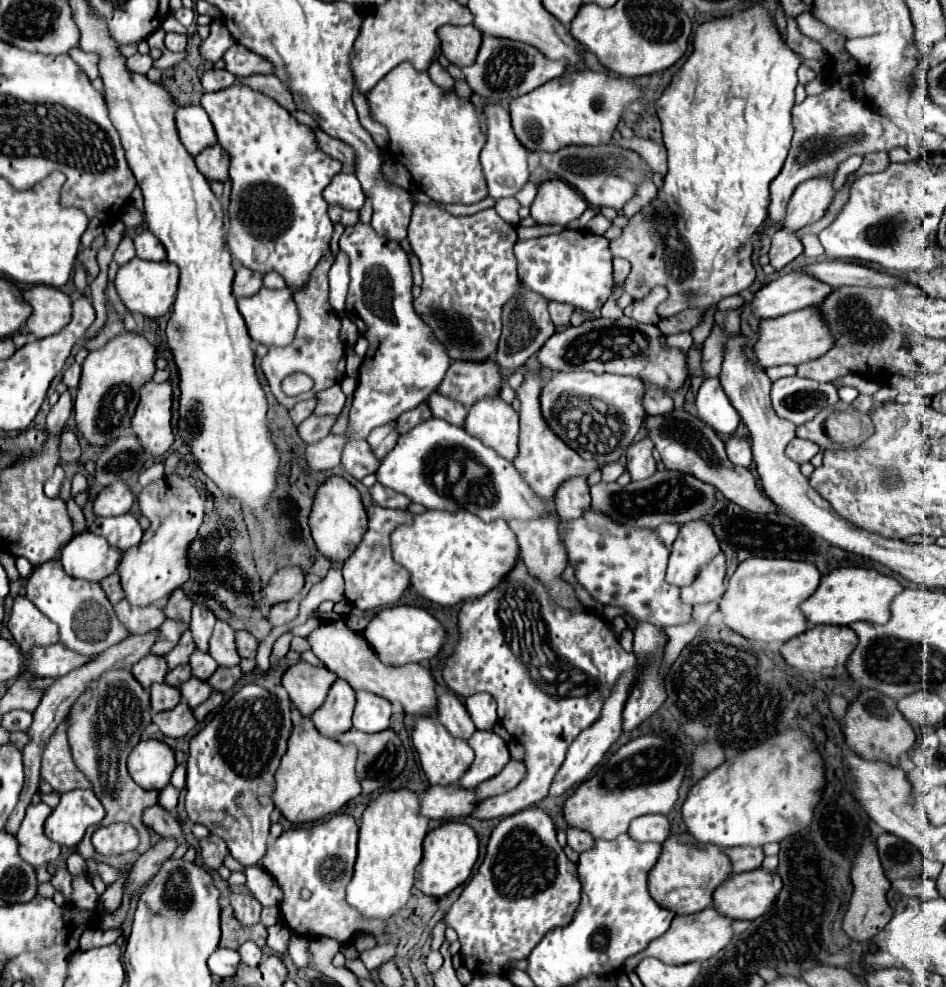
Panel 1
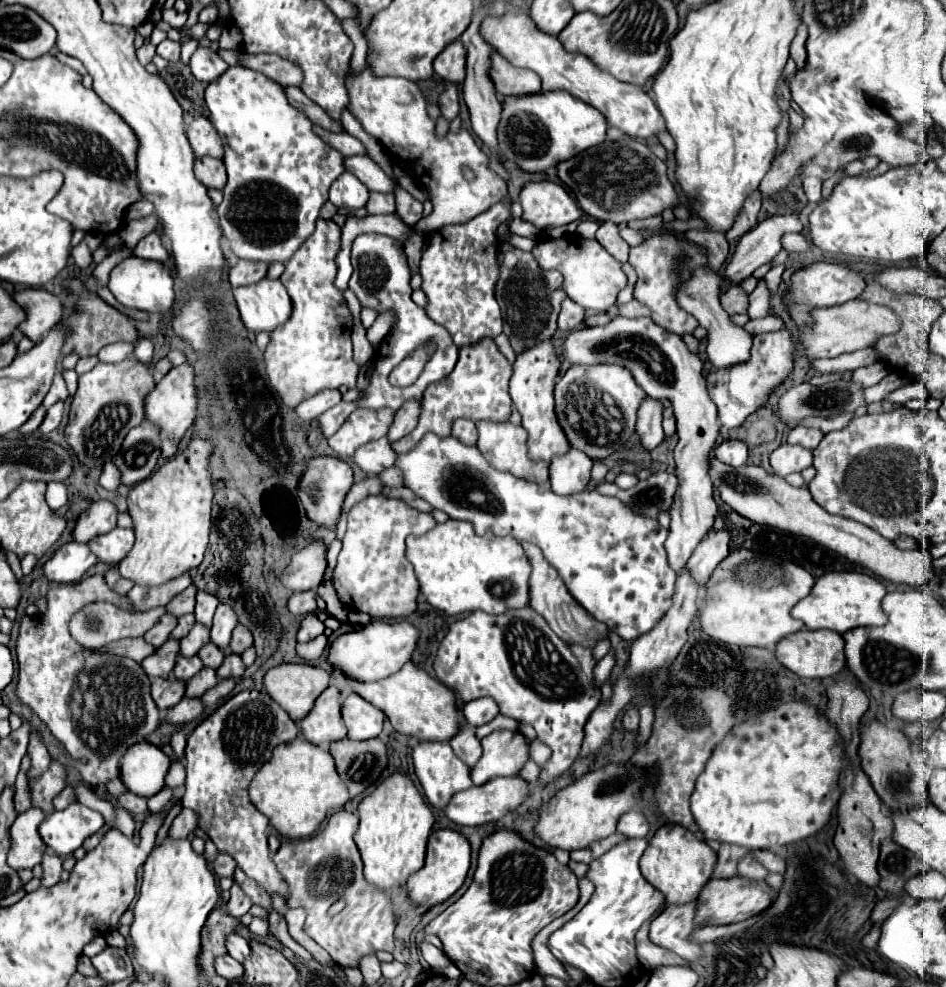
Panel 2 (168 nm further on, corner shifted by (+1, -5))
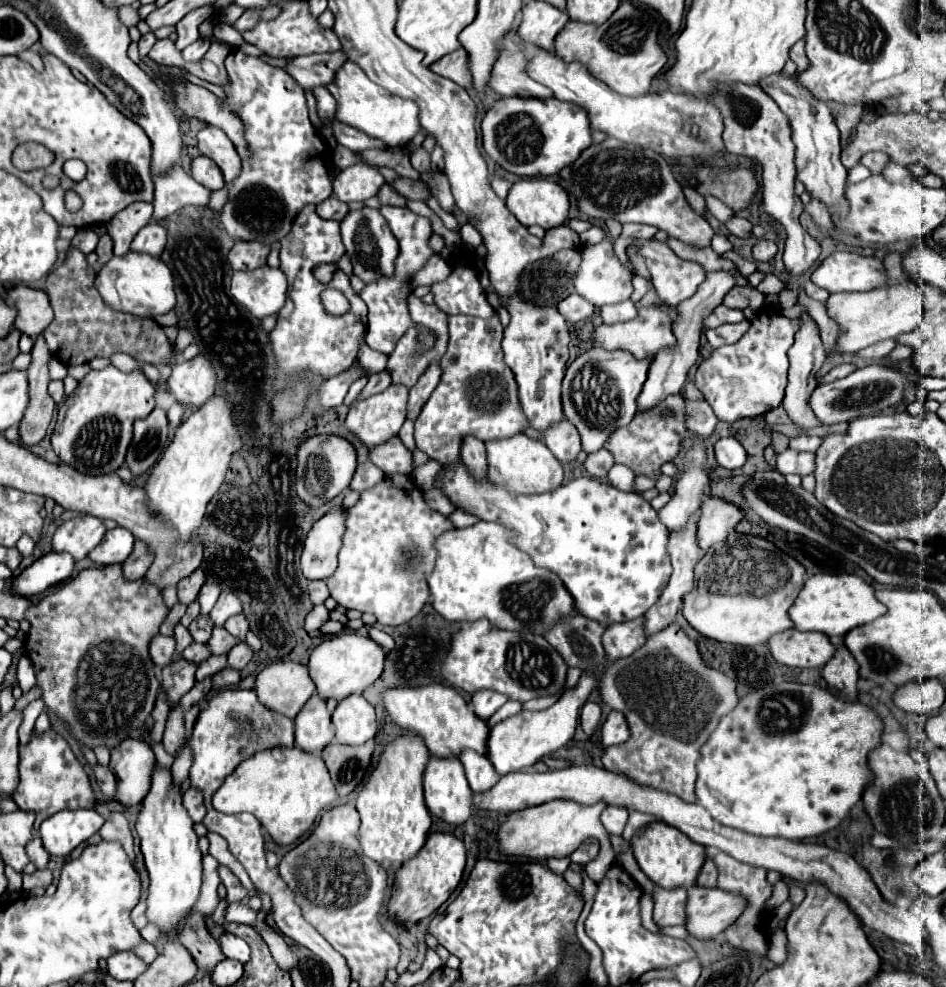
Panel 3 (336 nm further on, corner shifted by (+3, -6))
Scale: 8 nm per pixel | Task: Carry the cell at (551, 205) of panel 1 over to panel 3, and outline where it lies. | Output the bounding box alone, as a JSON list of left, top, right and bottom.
[507,179,569,229]

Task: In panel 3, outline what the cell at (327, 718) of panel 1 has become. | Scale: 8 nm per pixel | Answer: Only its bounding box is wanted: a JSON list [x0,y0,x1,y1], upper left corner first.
[295,695,335,751]

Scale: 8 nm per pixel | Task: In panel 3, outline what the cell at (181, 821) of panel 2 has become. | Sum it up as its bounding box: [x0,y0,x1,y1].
[183,787,205,823]

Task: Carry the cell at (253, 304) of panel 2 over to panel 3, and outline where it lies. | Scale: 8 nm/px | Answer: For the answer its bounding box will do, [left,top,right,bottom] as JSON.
[231,267,287,319]

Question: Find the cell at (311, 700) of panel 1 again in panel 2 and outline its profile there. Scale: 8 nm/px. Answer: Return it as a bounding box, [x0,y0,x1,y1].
[263,664,329,722]

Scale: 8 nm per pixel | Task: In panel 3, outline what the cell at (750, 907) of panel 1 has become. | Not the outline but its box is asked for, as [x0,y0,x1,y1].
[687,887,747,939]

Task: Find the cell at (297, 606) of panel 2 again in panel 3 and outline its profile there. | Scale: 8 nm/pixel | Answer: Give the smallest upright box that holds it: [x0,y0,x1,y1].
[307,581,329,605]

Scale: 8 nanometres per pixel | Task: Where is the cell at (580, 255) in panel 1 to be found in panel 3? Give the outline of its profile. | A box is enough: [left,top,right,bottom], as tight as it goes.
[573,239,633,307]

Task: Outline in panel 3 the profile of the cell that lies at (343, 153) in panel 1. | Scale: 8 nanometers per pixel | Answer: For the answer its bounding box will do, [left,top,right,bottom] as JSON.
[389,177,429,201]

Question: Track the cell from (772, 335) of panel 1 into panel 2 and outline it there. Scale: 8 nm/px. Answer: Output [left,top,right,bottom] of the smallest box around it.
[799,298,901,358]

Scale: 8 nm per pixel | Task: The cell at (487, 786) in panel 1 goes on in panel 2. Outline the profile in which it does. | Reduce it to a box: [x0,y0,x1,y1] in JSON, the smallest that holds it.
[519,760,541,782]

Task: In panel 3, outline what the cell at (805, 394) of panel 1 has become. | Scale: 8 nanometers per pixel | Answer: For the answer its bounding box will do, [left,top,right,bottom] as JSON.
[809,363,907,425]

